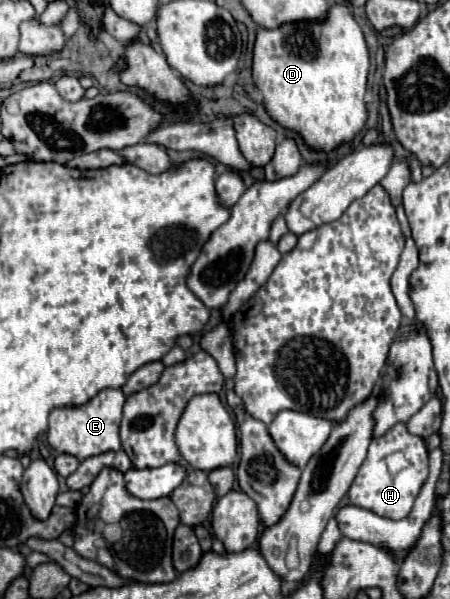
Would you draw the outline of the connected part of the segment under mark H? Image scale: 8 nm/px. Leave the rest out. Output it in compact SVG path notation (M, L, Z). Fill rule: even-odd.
M396 423L384 437L374 439L370 443L368 455L366 455L350 491L348 491L348 499L356 507L374 511L376 515L386 517L386 519L400 521L410 513L410 509L414 505L414 499L420 493L426 479L428 479L428 451L426 451L424 439L420 439L416 435L410 435L406 431L404 423ZM392 453L402 453L408 459L410 467L402 469L396 475L390 475L390 471L386 467L386 457L392 455Z

